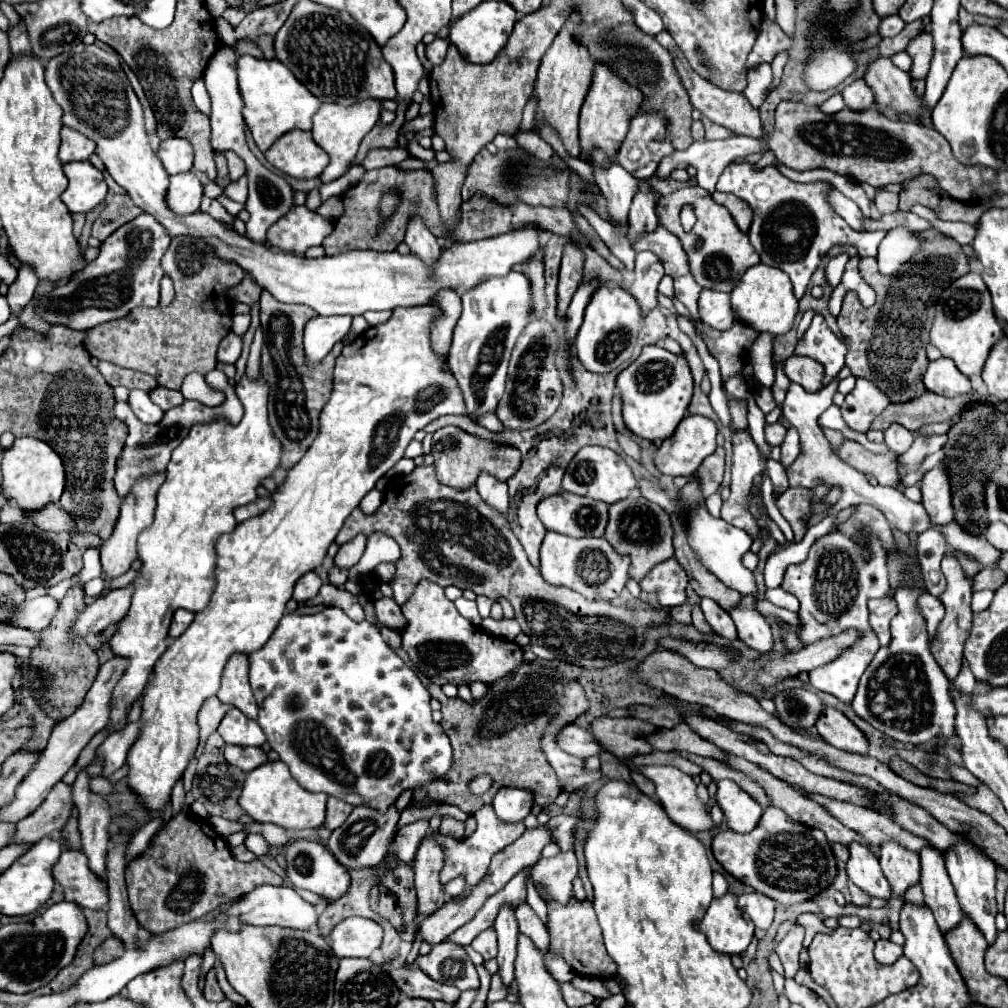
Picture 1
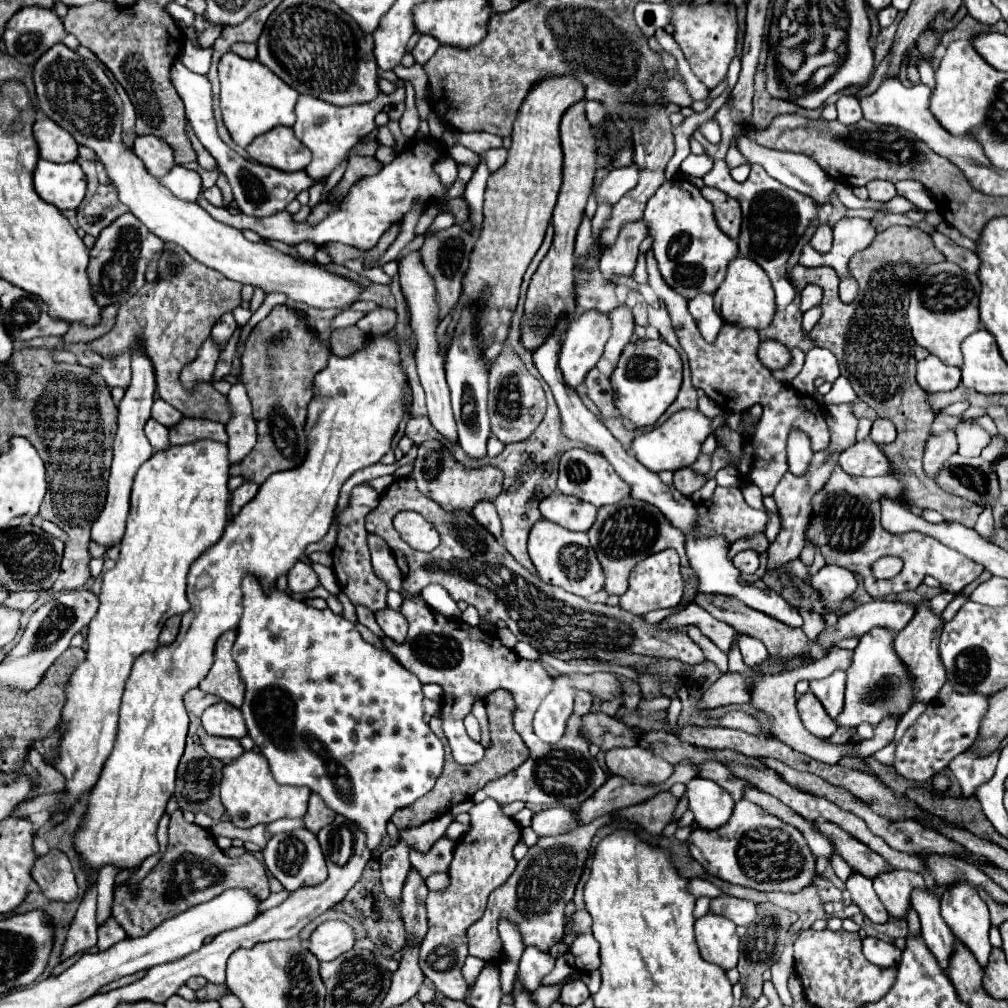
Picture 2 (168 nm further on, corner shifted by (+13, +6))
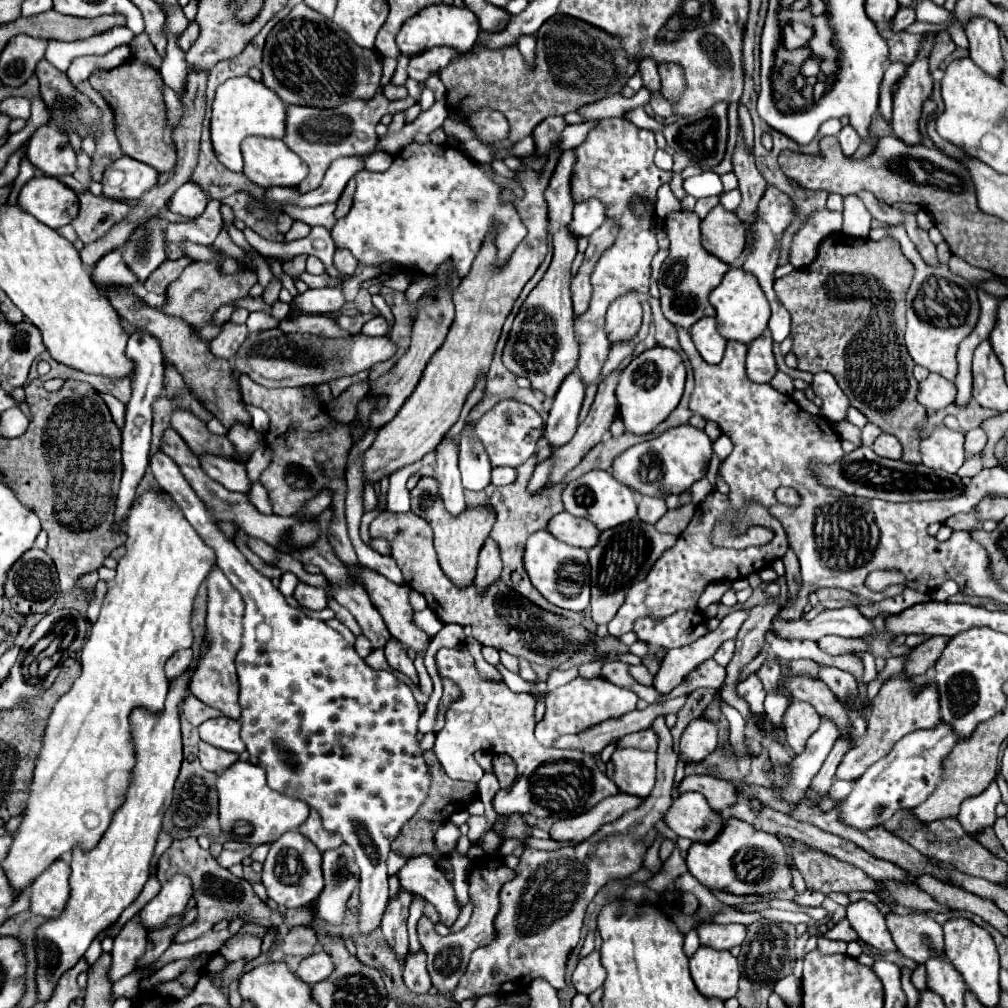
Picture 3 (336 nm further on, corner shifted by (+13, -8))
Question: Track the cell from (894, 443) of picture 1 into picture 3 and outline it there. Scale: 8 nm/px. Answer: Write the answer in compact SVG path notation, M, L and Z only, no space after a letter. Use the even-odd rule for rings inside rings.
M881 434L873 444L873 452L881 458L901 458L901 444L895 436Z

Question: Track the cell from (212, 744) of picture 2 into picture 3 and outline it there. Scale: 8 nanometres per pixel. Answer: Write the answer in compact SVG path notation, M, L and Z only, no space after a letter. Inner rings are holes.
M199 742L199 762L205 770L211 770L211 772L219 774L225 768L229 768L231 764L235 764L237 760L239 760L239 754L219 750L215 746L209 746L207 742Z

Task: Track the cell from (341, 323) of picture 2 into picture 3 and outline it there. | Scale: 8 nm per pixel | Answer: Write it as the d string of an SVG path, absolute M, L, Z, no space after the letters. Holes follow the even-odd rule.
M375 316L361 328L361 334L365 336L385 336L387 334L387 320L383 316Z

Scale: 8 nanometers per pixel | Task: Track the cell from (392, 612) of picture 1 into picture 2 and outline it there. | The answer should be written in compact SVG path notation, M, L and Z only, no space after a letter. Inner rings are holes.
M385 608L381 612L375 612L375 618L377 618L377 624L381 626L381 630L385 632L385 636L389 636L397 644L405 642L405 638L407 638L407 620L401 612Z

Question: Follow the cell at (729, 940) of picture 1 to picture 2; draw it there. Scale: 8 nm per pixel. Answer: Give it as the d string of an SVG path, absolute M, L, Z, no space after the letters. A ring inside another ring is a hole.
M705 914L703 918L699 918L695 922L695 942L697 942L701 958L705 958L705 962L721 966L725 972L735 968L739 960L739 936L735 928L737 926L733 926L733 922L729 922L727 918L715 916L715 914Z

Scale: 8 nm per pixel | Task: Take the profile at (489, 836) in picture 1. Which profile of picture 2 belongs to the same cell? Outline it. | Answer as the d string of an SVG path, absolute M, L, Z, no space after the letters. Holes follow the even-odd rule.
M487 798L479 804L473 804L471 814L471 830L457 842L455 856L449 868L451 884L445 892L429 892L425 900L429 932L425 942L419 948L419 966L423 974L435 984L435 988L451 998L465 1000L467 984L463 980L461 968L467 958L467 928L483 916L489 894L513 874L517 860L511 850L521 838L519 826L513 818L503 816L499 804L493 798Z

